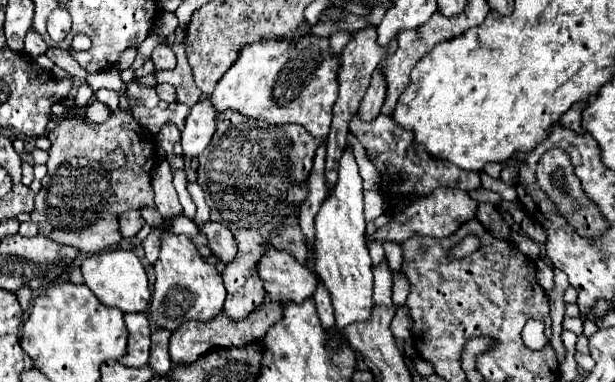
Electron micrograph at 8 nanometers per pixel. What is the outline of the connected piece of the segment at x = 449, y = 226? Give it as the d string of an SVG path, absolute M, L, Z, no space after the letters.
M434 189L430 195L426 197L420 197L416 199L412 205L408 205L400 215L392 217L390 223L386 227L380 227L376 229L368 239L368 241L378 241L378 243L386 243L386 241L392 241L392 243L406 243L408 239L412 237L436 237L436 239L442 239L442 237L448 237L452 235L464 221L474 218L476 215L476 207L478 203L466 193L466 191L458 191L458 189Z

